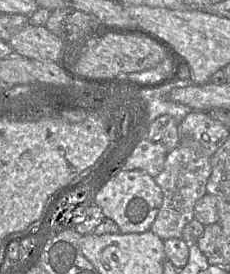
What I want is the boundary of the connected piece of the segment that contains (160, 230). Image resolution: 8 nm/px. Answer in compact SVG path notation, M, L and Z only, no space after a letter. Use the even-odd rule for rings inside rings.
M179 144L168 152L162 172L154 177L162 190L163 200L150 230L162 240L182 238L184 227L194 219L196 202L207 193L206 185L211 173L211 159L191 148Z

